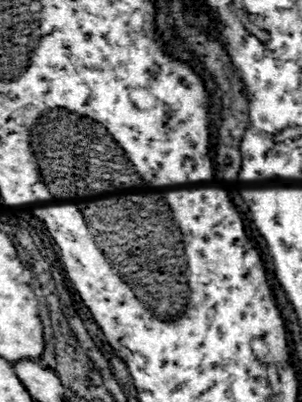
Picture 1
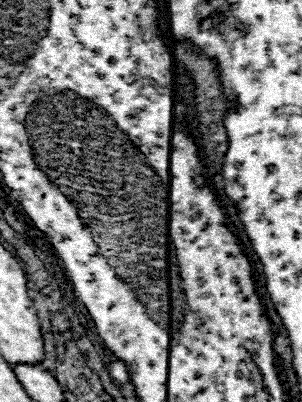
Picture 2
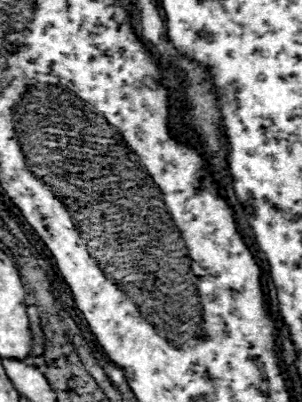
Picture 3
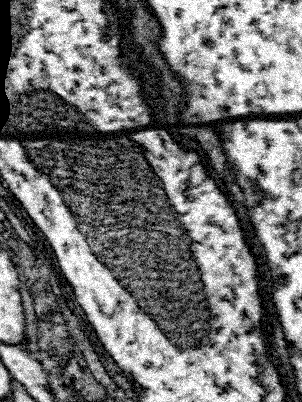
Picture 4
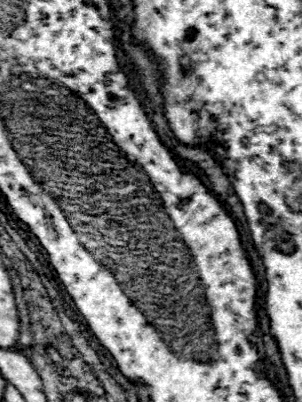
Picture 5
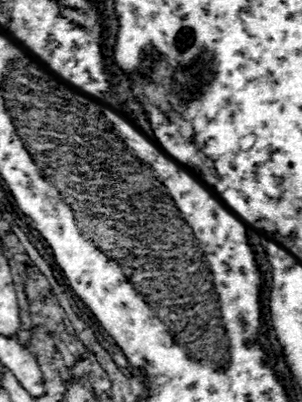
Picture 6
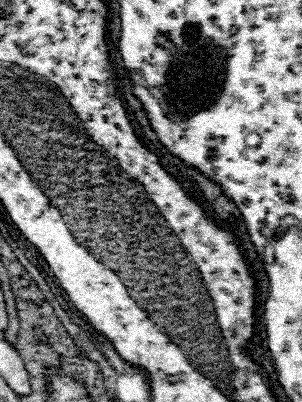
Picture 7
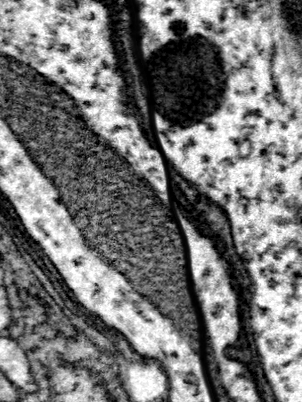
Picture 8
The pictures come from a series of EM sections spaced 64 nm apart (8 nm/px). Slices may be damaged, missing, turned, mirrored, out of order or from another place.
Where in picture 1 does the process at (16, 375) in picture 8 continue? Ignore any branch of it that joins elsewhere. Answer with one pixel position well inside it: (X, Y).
(44, 386)

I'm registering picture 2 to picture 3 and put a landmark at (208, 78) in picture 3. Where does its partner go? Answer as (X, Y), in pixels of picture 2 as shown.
(200, 81)

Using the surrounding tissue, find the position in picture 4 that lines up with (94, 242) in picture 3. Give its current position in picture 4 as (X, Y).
(94, 233)

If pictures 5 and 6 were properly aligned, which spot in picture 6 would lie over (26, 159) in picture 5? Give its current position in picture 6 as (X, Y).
(34, 150)

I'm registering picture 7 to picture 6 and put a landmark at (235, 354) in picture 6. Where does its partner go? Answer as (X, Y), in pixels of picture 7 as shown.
(231, 360)

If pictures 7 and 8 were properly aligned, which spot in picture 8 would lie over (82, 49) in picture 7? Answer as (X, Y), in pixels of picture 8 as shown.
(90, 49)

